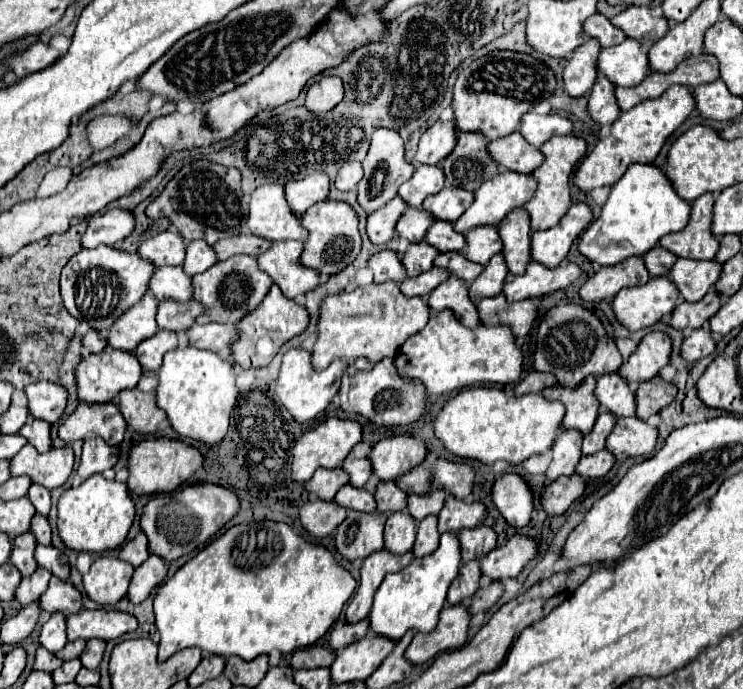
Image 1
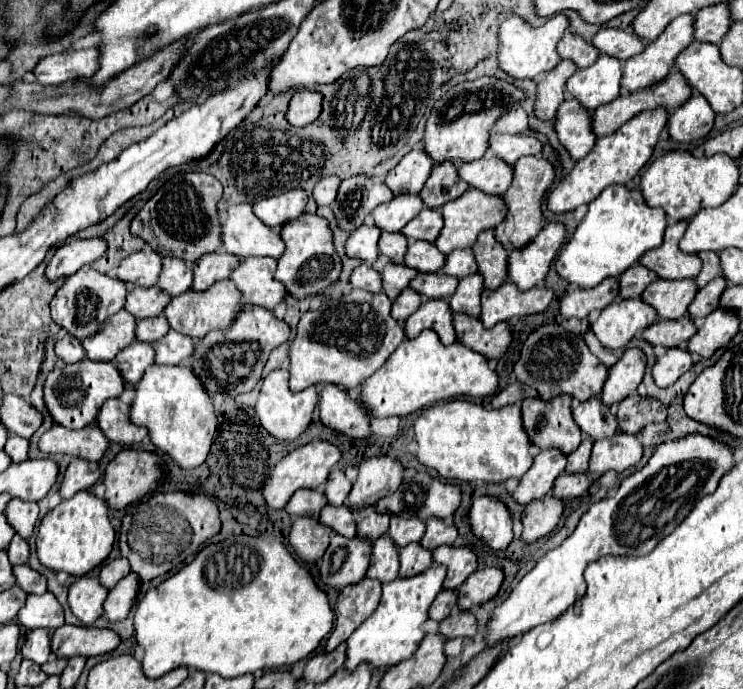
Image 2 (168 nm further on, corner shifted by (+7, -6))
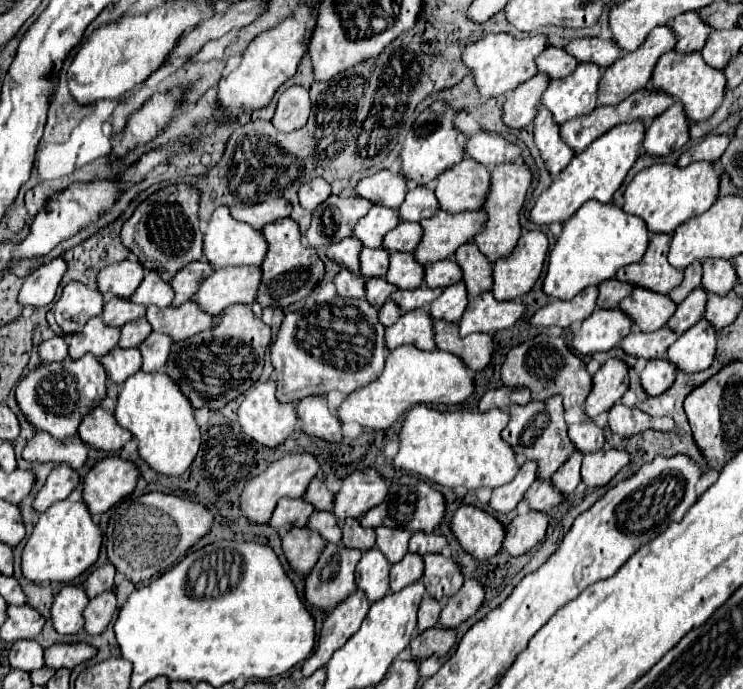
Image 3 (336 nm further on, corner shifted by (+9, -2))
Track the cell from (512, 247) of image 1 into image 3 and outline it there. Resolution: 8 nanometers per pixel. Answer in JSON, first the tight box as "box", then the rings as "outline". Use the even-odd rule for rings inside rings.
{"box":[455,240,493,298],"outline":[[[473,240],[463,244],[455,252],[455,260],[463,270],[463,280],[465,280],[469,298],[475,298],[477,294],[481,294],[485,290],[491,290],[491,286],[493,286],[493,264],[477,248],[477,244]]]}

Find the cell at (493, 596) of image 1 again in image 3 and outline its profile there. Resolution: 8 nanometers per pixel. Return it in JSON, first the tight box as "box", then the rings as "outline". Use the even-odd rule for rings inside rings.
{"box":[411,624,457,660],"outline":[[[437,624],[433,628],[427,628],[417,638],[411,640],[413,658],[423,660],[423,658],[429,658],[433,654],[445,656],[455,646],[455,640],[457,640],[457,628],[449,630],[441,624]]]}

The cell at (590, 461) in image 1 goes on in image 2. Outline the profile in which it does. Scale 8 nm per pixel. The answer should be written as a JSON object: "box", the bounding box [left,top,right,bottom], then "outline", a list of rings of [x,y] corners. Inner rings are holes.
{"box":[551,474,591,500],"outline":[[[561,474],[555,480],[555,486],[551,488],[555,498],[567,500],[567,498],[577,498],[581,496],[585,490],[589,490],[591,482],[587,478],[587,474]]]}

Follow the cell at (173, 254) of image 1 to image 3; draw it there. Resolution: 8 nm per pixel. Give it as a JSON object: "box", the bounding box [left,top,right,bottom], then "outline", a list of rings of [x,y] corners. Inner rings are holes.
{"box":[97,260,145,296],"outline":[[[123,260],[111,266],[105,266],[97,276],[97,286],[101,292],[113,292],[117,296],[133,296],[139,284],[143,282],[145,266],[139,260]]]}

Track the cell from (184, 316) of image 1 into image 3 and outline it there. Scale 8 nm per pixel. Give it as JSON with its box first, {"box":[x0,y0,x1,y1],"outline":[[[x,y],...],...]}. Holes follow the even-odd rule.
{"box":[119,318,153,348],"outline":[[[141,318],[141,320],[133,320],[133,322],[129,322],[129,324],[123,324],[123,326],[121,326],[121,342],[119,342],[119,346],[121,346],[121,348],[135,348],[135,346],[139,346],[151,332],[153,332],[153,328],[149,326],[147,318]]]}

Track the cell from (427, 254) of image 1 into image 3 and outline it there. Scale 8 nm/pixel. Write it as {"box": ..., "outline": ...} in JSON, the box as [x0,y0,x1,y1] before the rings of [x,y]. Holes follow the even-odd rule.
{"box":[365,278,395,308],"outline":[[[369,278],[369,280],[365,282],[365,288],[367,288],[365,298],[367,298],[369,302],[373,302],[373,306],[379,306],[379,308],[389,300],[389,296],[391,296],[393,290],[395,290],[395,286],[389,284],[385,278]]]}

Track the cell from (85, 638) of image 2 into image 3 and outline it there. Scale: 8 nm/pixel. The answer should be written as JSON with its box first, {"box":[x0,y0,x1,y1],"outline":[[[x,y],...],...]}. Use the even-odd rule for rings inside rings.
{"box":[45,642,97,668],"outline":[[[85,642],[53,644],[45,650],[45,666],[49,668],[75,668],[77,664],[93,658],[97,648]]]}

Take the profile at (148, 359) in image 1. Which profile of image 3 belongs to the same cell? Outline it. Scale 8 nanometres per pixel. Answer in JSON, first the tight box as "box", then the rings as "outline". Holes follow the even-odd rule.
{"box":[99,348,141,384],"outline":[[[113,348],[109,354],[101,356],[99,362],[105,366],[109,378],[117,384],[123,384],[129,376],[133,376],[141,368],[141,352],[139,348]]]}

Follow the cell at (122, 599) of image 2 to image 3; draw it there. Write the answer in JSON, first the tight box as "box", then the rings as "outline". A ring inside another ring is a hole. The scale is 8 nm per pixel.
{"box":[83,590,117,634],"outline":[[[107,590],[107,592],[95,596],[87,604],[87,608],[83,612],[85,630],[89,634],[101,634],[107,628],[107,624],[111,622],[115,610],[117,610],[117,594],[115,594],[115,590]]]}

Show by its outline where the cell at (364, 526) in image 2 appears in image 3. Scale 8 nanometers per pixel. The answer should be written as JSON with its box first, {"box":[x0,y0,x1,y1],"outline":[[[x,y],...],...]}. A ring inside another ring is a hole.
{"box":[343,518,375,550],"outline":[[[349,518],[343,524],[343,544],[357,550],[369,550],[375,546],[375,530],[363,528],[357,518]]]}

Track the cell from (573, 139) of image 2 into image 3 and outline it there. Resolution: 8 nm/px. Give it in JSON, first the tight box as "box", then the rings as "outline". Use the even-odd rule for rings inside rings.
{"box":[533,106,575,176],"outline":[[[545,106],[539,108],[537,120],[533,120],[533,132],[535,132],[535,144],[541,150],[541,158],[545,160],[547,170],[551,172],[551,176],[557,176],[571,162],[575,152],[561,138],[559,124],[553,120],[553,114],[545,110]]]}

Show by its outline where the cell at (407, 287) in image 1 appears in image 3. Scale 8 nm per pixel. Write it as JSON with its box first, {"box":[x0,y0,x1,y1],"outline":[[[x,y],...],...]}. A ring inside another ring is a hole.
{"box":[379,300,401,326],"outline":[[[393,300],[385,302],[385,306],[379,310],[379,318],[381,318],[383,326],[391,326],[393,322],[397,322],[399,316],[401,316],[401,308]]]}

